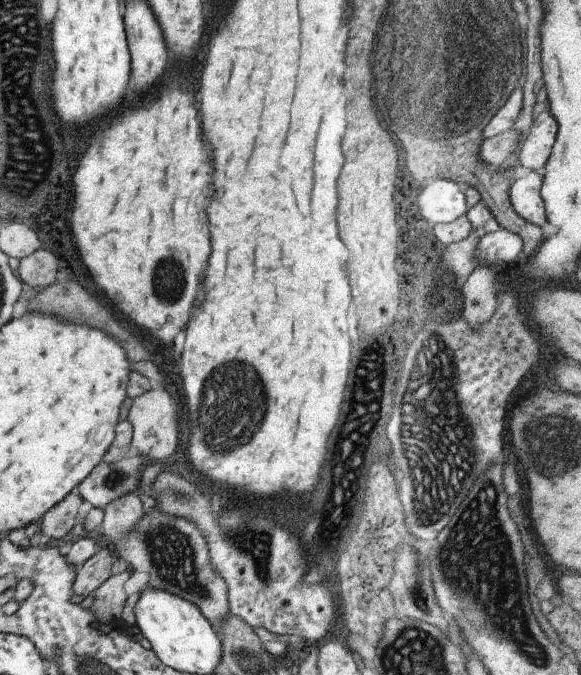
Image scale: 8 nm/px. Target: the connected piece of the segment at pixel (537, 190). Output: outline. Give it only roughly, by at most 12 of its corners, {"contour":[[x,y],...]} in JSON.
{"contour":[[522,171],[508,198],[528,222],[548,222],[541,196],[543,175]]}

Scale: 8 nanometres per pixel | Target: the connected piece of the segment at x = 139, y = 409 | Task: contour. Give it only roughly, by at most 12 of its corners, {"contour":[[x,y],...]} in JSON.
{"contour":[[156,386],[134,398],[132,452],[166,462],[180,446],[179,405]]}

